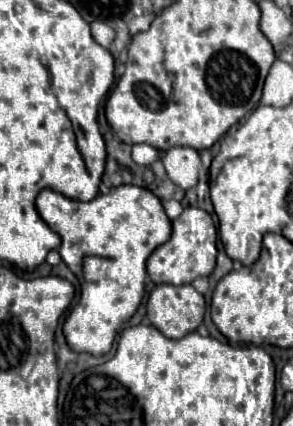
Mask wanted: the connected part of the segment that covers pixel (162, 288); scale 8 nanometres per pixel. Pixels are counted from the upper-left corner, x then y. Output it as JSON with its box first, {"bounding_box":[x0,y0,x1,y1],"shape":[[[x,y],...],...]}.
{"bounding_box":[147,285,205,339],"shape":[[[157,285],[147,299],[147,317],[169,339],[195,331],[205,315],[205,299],[191,285]]]}

